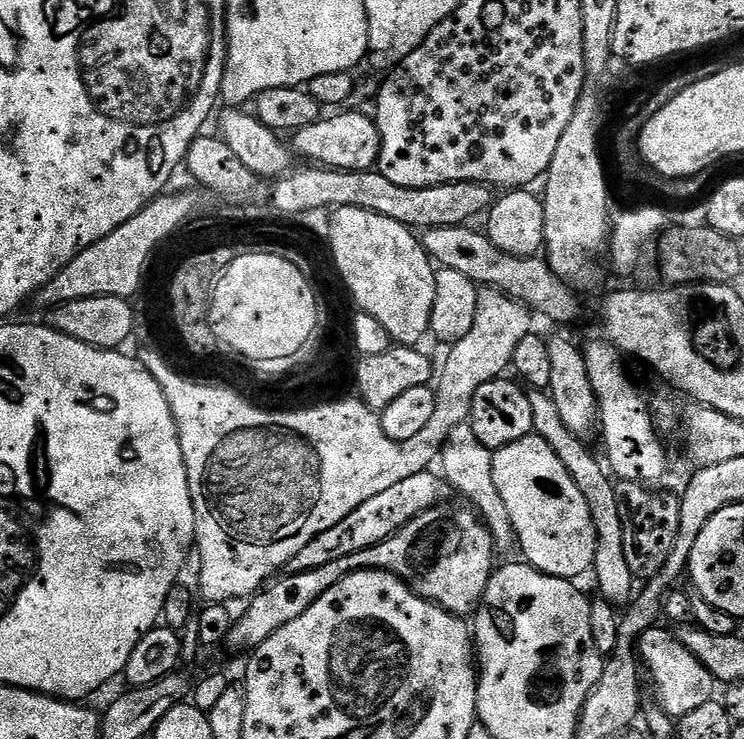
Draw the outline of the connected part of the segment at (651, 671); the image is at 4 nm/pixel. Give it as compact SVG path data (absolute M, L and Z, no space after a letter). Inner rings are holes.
M652 627L640 636L638 656L647 679L649 676L656 687L655 701L668 716L679 718L690 714L690 710L698 710L698 706L706 706L706 702L717 695L718 682L710 674L710 670L706 670L706 666L702 666L702 662L698 662L698 658L694 658L690 650L686 650L675 631L667 632L662 627Z

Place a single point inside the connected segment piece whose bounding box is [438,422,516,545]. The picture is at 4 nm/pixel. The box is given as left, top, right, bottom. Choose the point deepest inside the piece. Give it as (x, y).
(467, 466)

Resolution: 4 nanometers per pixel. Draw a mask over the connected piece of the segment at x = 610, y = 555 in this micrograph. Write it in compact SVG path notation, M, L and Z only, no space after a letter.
M532 390L528 392L528 397L534 414L532 426L535 435L541 436L550 446L550 450L554 450L554 454L558 454L562 466L566 466L566 470L574 478L578 490L582 490L582 498L586 498L586 502L590 506L590 514L596 527L596 554L591 571L596 572L596 584L600 587L599 595L609 602L631 601L634 596L634 590L632 592L634 577L630 562L626 562L626 542L622 542L622 514L618 514L616 486L609 469L602 463L601 457L599 455L596 457L584 445L587 443L581 437L571 433L566 423L562 422L555 402L547 391Z

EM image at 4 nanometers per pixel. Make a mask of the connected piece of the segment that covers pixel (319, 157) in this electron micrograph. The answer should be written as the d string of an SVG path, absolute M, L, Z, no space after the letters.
M340 110L335 114L325 115L323 118L314 121L310 126L299 128L290 140L293 149L299 155L301 152L302 155L309 156L312 159L309 161L325 168L340 168L343 172L366 172L375 169L380 158L380 127L369 113L368 116L364 113L364 110L344 111L348 110Z

